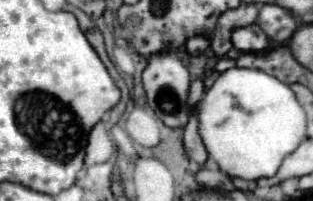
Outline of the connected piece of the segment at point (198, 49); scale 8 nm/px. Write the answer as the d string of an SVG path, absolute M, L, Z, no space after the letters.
M196 35L196 37L190 37L186 41L186 51L190 55L202 55L210 45L210 37L208 35Z

